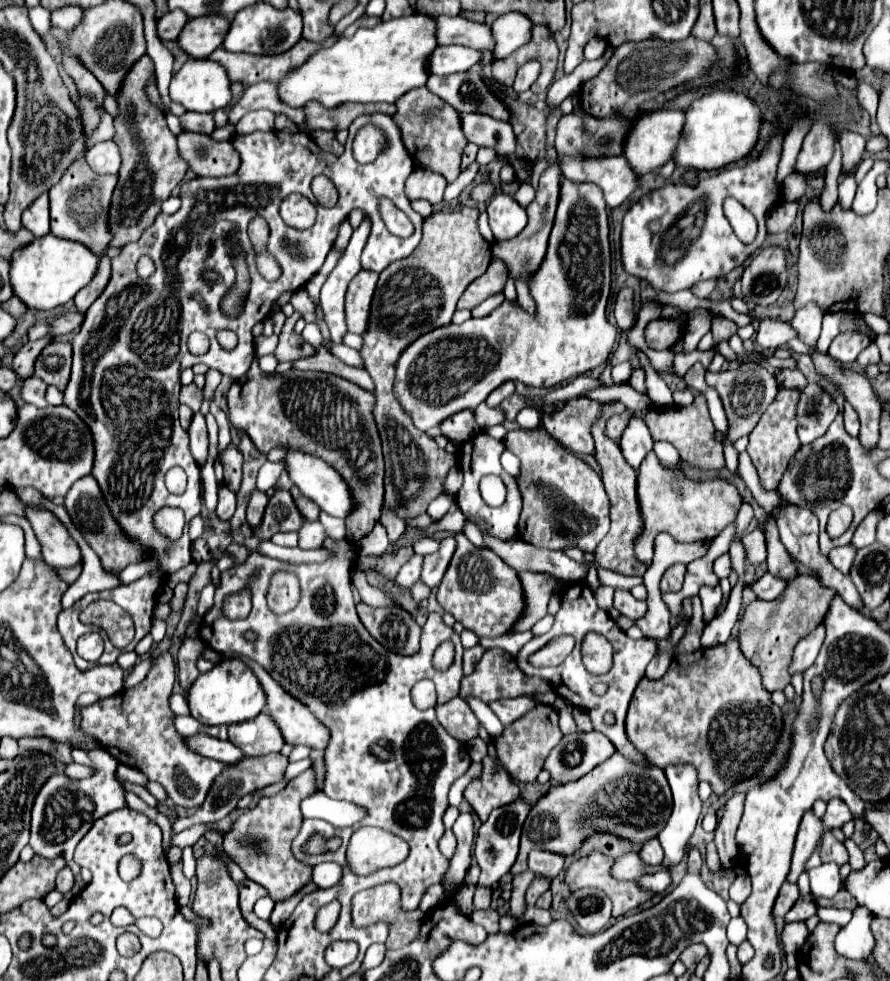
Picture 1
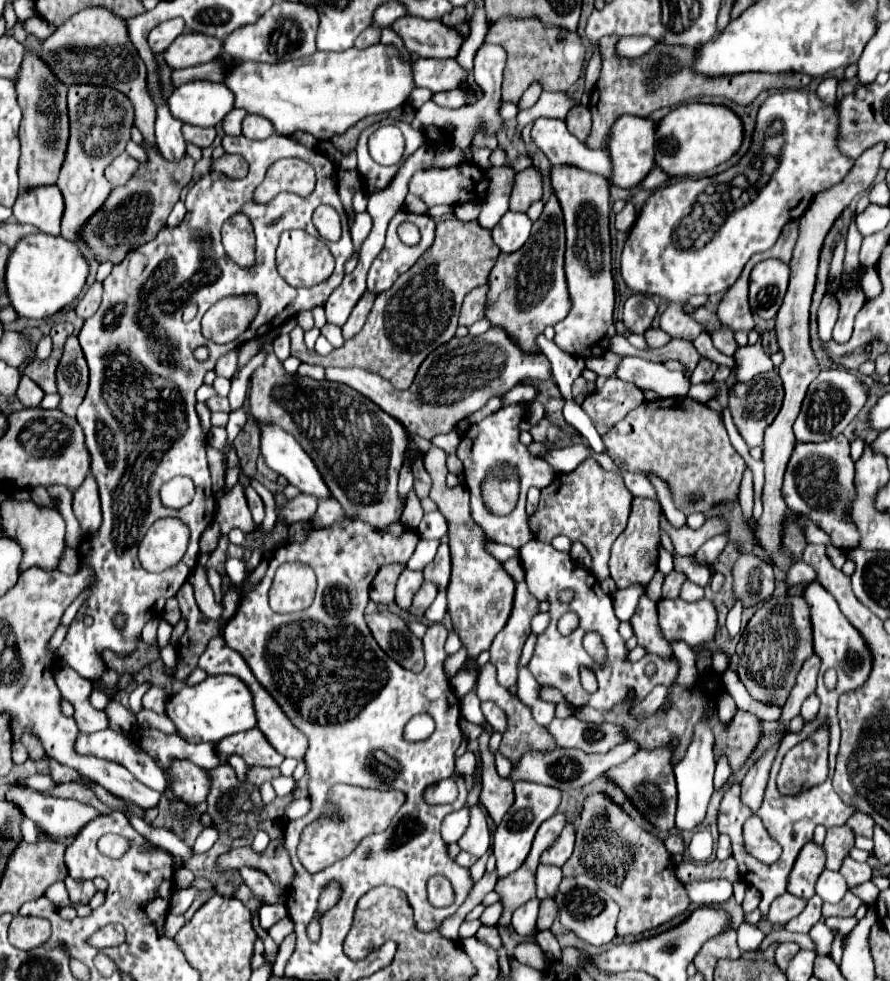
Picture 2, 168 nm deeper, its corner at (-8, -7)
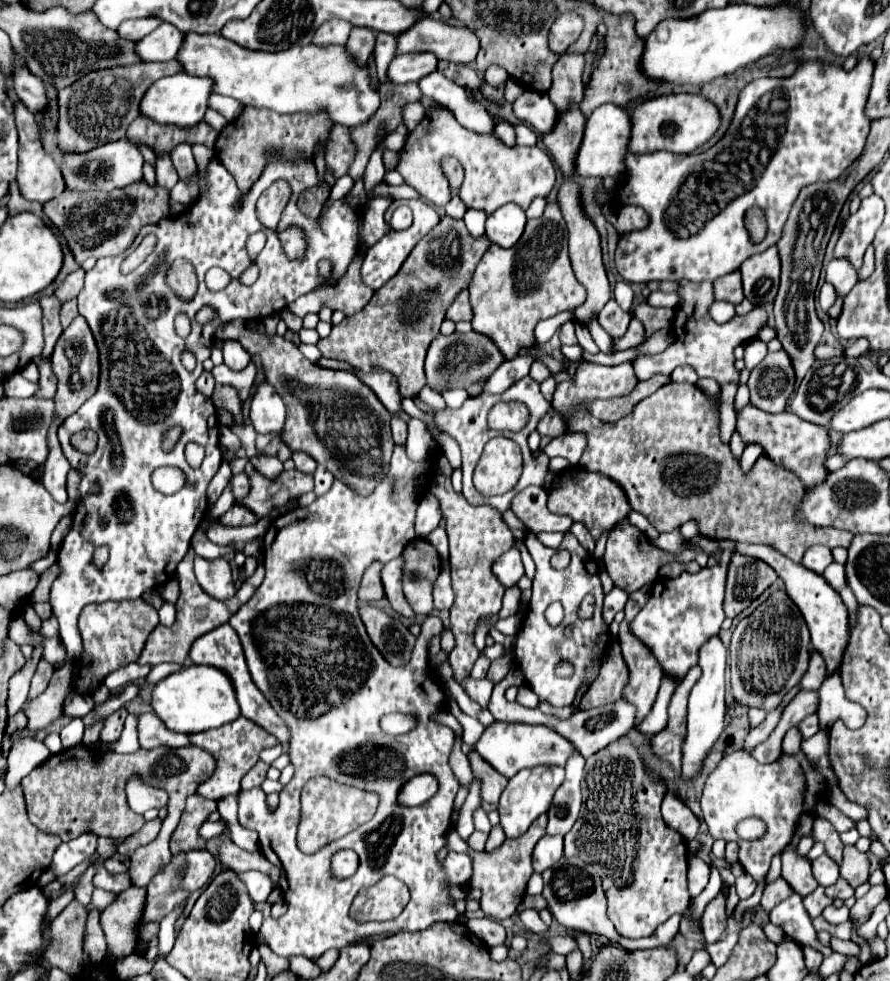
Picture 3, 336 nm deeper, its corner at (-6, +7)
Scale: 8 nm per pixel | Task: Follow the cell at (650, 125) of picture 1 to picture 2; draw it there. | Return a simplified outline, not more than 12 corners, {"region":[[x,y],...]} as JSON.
{"region":[[621,115],[609,135],[609,185],[653,169],[653,119]]}

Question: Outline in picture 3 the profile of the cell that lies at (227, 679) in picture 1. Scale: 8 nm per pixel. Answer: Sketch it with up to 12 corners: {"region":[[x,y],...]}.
{"region":[[213,665],[159,681],[151,705],[169,729],[199,733],[241,715]]}

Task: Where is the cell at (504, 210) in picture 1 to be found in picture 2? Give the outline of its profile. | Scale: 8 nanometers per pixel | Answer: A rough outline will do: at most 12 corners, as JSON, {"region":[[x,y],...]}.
{"region":[[507,211],[491,237],[501,253],[515,253],[531,233],[525,213]]}

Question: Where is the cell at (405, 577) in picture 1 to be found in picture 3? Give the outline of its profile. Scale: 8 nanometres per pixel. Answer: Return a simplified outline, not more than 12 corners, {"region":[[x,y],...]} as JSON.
{"region":[[403,557],[385,563],[381,571],[391,607],[413,617],[403,597]]}

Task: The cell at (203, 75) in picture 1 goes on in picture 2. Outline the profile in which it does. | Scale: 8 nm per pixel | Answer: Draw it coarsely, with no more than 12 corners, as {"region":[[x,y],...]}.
{"region":[[191,81],[167,105],[181,123],[215,127],[233,109],[223,83]]}

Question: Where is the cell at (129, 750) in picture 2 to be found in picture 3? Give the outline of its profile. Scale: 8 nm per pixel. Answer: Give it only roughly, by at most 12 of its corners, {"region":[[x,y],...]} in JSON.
{"region":[[81,717],[71,719],[61,729],[65,749],[83,741],[85,723]]}

